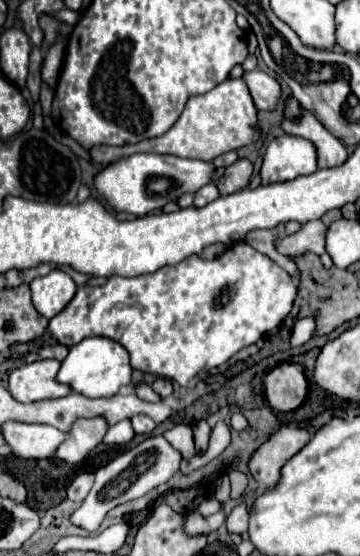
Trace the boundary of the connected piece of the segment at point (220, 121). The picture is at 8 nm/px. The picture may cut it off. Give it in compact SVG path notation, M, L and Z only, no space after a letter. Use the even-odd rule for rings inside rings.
M224 80L216 88L206 94L190 96L180 118L164 132L162 136L142 140L138 144L128 144L122 148L114 146L94 146L90 150L94 162L116 162L120 158L128 158L136 152L146 154L170 154L178 158L192 158L192 160L214 160L216 156L236 150L240 146L252 144L260 138L260 130L256 128L256 108L252 104L252 96L248 96L248 86L244 80Z

